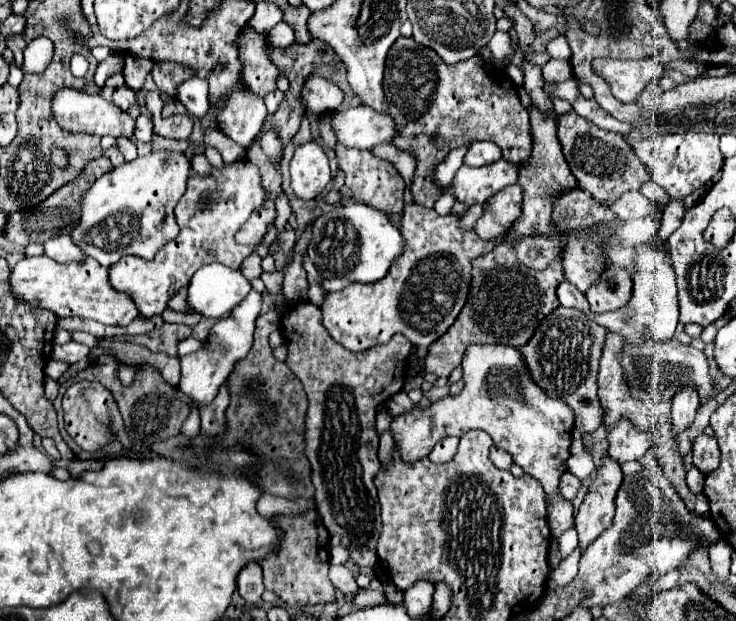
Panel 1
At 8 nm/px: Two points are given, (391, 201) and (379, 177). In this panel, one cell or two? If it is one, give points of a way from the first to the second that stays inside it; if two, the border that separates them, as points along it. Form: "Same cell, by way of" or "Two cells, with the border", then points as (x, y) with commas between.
Same cell, by way of (387, 188)

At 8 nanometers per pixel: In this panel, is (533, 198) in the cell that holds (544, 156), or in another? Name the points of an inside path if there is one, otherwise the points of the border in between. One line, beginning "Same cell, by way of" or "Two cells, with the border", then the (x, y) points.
Same cell, by way of (540, 176)

